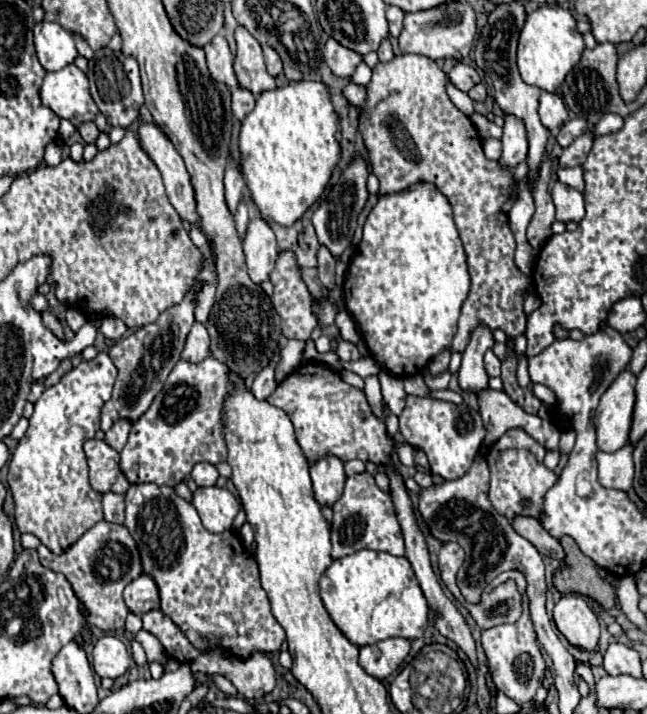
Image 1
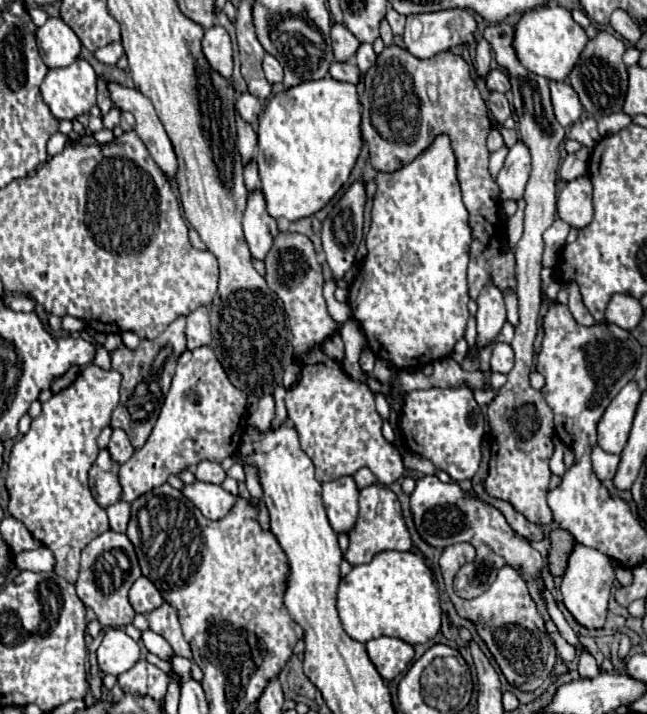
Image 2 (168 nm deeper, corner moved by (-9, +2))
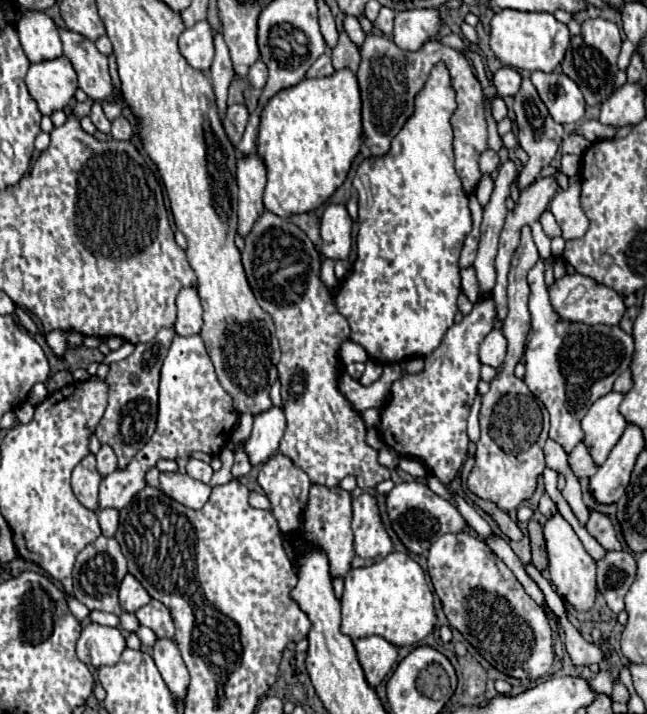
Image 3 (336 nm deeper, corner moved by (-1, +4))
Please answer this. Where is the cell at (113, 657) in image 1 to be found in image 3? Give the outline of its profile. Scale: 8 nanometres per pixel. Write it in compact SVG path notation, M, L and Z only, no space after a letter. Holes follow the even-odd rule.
M87 623L77 639L77 657L85 665L115 665L125 649L125 639L117 627Z

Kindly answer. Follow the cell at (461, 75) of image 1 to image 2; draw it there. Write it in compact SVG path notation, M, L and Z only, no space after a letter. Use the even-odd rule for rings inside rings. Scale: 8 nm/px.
M489 71L487 73L487 89L489 91L501 91L501 93L505 93L505 91L509 91L509 77L507 77L507 73L503 73L503 71Z

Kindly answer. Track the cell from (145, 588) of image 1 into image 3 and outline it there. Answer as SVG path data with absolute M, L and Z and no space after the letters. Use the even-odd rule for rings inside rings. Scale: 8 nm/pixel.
M127 573L125 579L119 585L119 603L121 603L121 609L129 611L129 613L135 613L137 609L147 605L149 601L151 601L149 593L141 587L141 583L131 573Z

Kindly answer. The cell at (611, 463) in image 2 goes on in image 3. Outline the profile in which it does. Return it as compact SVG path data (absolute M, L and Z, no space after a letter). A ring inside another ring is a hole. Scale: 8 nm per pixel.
M579 443L567 457L571 471L581 479L581 477L593 477L597 473L597 467L583 443Z

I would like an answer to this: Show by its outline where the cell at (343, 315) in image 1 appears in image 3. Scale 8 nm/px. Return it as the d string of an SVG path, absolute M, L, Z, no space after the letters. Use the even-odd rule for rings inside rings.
M389 363L389 367L383 367L383 375L375 383L371 383L369 387L363 387L359 381L351 379L347 375L347 371L343 369L339 389L347 397L347 401L353 405L353 409L363 413L369 407L381 409L385 405L385 401L387 401L387 391L389 391L391 383L395 379L399 379L399 377L401 377L399 363Z

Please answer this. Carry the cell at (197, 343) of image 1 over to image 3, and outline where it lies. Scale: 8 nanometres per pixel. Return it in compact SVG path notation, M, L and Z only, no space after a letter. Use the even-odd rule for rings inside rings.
M183 287L177 295L177 321L175 331L183 337L195 335L201 331L203 319L201 319L201 303L195 287Z

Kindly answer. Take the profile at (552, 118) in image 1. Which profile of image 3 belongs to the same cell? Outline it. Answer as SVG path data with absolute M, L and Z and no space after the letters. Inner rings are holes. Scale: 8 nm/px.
M535 71L531 75L533 85L551 117L563 125L575 125L585 115L585 99L573 79L563 73Z

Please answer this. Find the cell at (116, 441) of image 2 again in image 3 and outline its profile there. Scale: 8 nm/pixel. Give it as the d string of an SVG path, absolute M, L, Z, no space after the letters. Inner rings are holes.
M109 447L99 449L99 453L95 457L97 457L97 471L101 473L101 477L107 477L109 473L113 473L117 469L117 457Z

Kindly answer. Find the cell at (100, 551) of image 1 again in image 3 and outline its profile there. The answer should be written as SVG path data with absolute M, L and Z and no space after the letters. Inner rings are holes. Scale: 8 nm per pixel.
M99 537L97 541L93 541L91 545L87 545L75 561L75 569L73 569L73 595L87 605L89 609L99 609L99 611L107 611L113 615L121 615L121 607L117 601L117 591L119 591L119 583L123 581L123 577L127 575L127 559L121 553L121 547L115 539L107 539L107 537Z

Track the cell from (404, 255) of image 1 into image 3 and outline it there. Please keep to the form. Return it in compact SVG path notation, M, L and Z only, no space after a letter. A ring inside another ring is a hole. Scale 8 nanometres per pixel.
M439 61L431 69L423 89L415 95L413 115L391 141L391 149L381 157L365 159L353 179L353 187L359 195L357 259L351 275L343 279L335 291L335 305L351 327L351 341L359 343L367 355L379 363L397 363L405 357L429 355L439 347L457 313L457 297L461 291L457 261L463 241L471 231L471 211L469 197L453 167L451 115L455 109L457 101L451 75L447 65ZM361 175L367 175L371 181L371 201L359 179Z

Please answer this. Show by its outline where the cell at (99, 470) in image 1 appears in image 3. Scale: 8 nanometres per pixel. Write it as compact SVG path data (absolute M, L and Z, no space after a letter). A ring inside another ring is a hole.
M89 453L73 469L71 487L73 487L73 493L79 499L79 503L91 511L97 511L97 507L99 507L97 505L99 483L101 483L101 475L95 467L95 455Z

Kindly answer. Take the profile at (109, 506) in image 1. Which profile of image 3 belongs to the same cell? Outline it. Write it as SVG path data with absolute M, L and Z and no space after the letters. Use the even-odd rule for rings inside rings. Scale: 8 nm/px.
M101 509L101 511L97 511L97 517L99 517L99 525L103 529L103 535L113 537L115 531L117 531L117 523L119 523L119 511Z

